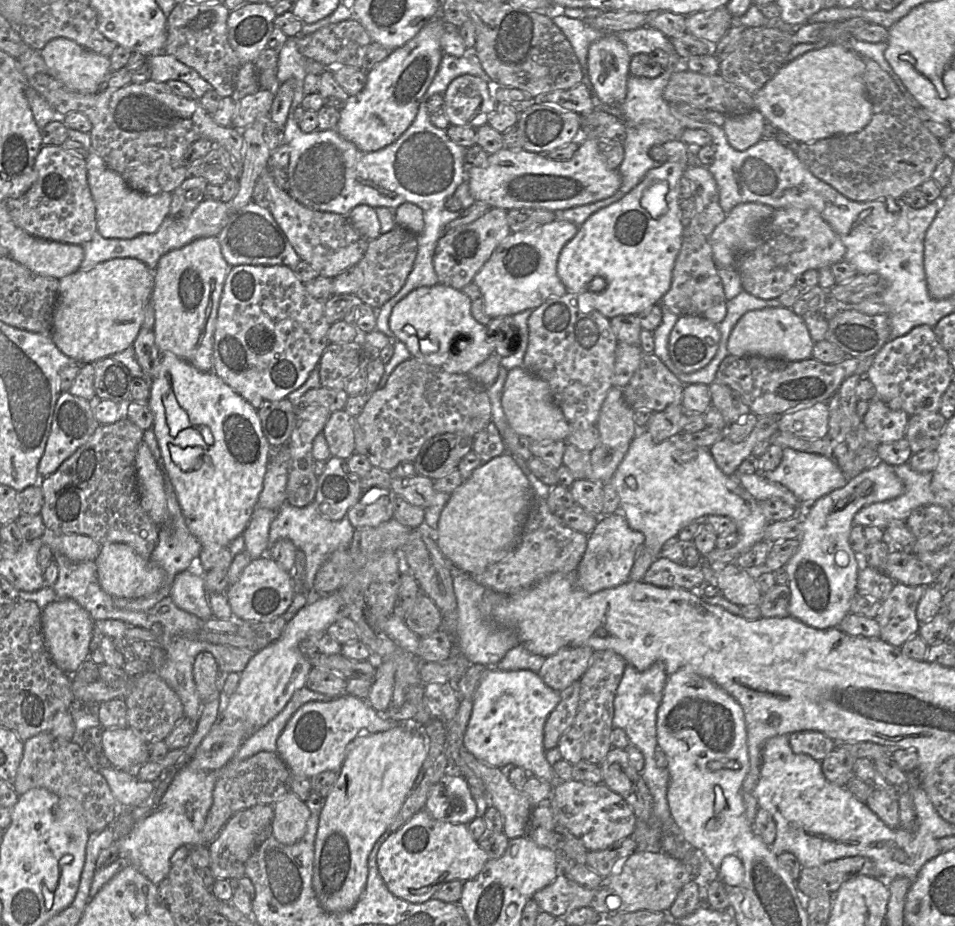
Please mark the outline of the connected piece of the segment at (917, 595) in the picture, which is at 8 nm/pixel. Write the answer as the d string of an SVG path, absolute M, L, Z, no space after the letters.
M894 584L889 596L881 602L875 618L883 641L900 648L908 639L918 634L921 624L916 611L924 589L923 586Z

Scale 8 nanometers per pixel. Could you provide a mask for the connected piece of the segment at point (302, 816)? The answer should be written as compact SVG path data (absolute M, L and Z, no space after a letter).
M292 791L274 804L271 834L282 844L293 845L305 834L311 811Z

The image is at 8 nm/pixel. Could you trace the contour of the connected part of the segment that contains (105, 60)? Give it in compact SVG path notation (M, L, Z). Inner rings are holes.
M66 38L51 40L39 52L50 74L67 89L83 94L94 94L107 89L106 81L111 72L109 57L89 51Z

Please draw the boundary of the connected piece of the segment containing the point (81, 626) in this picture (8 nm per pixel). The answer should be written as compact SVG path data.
M57 599L42 610L41 624L44 642L51 659L66 674L74 674L89 657L94 620L75 600Z

